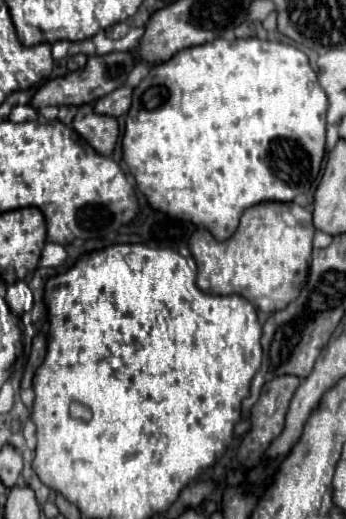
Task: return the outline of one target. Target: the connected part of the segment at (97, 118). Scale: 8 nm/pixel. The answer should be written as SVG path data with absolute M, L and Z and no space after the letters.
M91 105L79 107L73 129L95 149L99 155L111 155L119 137L119 125L115 117L93 113Z

